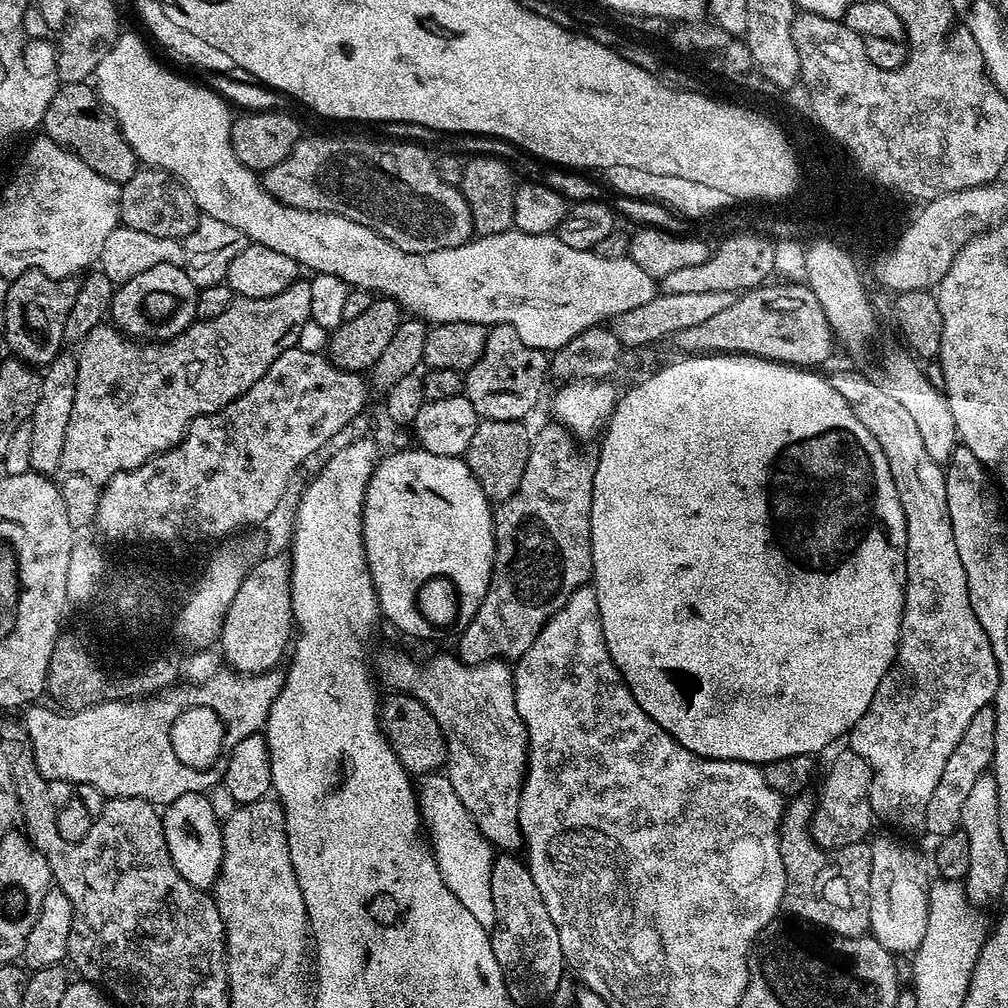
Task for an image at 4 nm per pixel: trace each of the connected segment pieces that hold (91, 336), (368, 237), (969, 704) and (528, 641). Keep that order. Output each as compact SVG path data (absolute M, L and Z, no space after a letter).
M297 282L270 298L233 299L226 314L213 320L196 320L183 336L171 342L148 342L145 348L119 328L100 323L90 330L78 348L74 410L70 414L70 426L66 426L66 440L62 442L60 468L103 486L115 476L133 472L160 453L175 448L184 439L192 421L222 411L266 374L278 354L297 347L311 318L310 283Z
M127 32L117 39L94 73L94 88L99 103L116 112L112 114L120 133L136 151L137 161L141 165L155 166L171 174L192 193L196 207L203 215L218 218L218 222L230 222L230 226L242 230L251 243L270 246L270 250L278 250L278 254L294 258L305 269L313 268L313 273L334 274L353 289L381 292L378 293L381 297L395 301L405 313L410 312L408 314L429 325L459 320L485 326L509 324L518 330L518 334L522 334L531 348L545 350L566 346L566 342L573 340L579 332L603 325L658 295L657 281L647 276L632 259L611 260L595 251L574 250L556 234L539 236L509 230L473 239L457 248L426 253L407 252L394 246L394 242L380 236L373 228L345 216L281 204L273 200L261 177L259 180L256 177L259 175L236 157L236 151L232 148L234 115L219 93L208 86L199 88L196 84L187 84L182 77L167 72L162 65L152 61L143 42L134 33Z
M856 372L831 373L830 379L834 390L838 390L838 394L842 394L846 406L850 406L854 418L858 418L858 422L862 422L862 426L866 426L866 430L870 430L870 434L874 434L874 442L878 442L882 454L886 454L886 462L890 466L890 474L894 478L894 486L898 490L898 498L906 518L906 550L904 551L906 554L906 586L904 587L904 613L900 627L900 641L896 647L896 661L892 663L890 670L884 675L882 682L878 682L878 690L874 690L874 698L870 702L866 714L862 714L862 718L858 718L858 722L852 728L850 748L862 758L866 758L872 771L868 801L873 813L879 819L881 816L882 819L889 820L892 824L912 824L915 820L917 823L923 817L926 802L930 798L930 794L934 794L934 786L938 786L938 778L942 778L942 766L946 766L946 758L950 758L950 754L954 754L954 746L958 746L958 742L962 742L962 734L966 734L966 726L970 726L970 718L974 718L974 714L978 714L978 710L989 707L995 701L1000 675L998 674L996 659L992 654L992 647L988 642L988 636L982 630L968 597L966 570L962 570L962 558L958 558L958 546L954 546L954 530L950 526L950 510L946 506L944 473L941 467L926 454L926 447L922 442L922 435L918 431L916 422L910 418L907 410L902 409L899 404L886 397L874 380L866 380Z
M551 422L540 433L532 436L532 449L530 450L530 458L526 462L526 474L522 474L522 482L518 482L518 490L514 490L514 494L510 499L503 501L495 509L494 523L496 526L496 553L494 554L494 562L492 563L492 577L490 578L490 586L486 590L486 598L482 598L482 606L478 606L476 616L469 624L463 625L460 636L460 652L459 659L466 664L485 664L488 660L498 660L503 658L505 661L512 662L522 655L526 650L530 650L530 646L534 642L534 638L538 638L538 634L543 630L545 624L558 610L562 610L562 606L566 604L568 599L578 591L585 587L592 578L592 535L590 534L590 510L592 509L592 491L594 490L594 474L596 473L596 461L590 455L579 452L576 449L577 441L574 436L563 424L559 422Z

